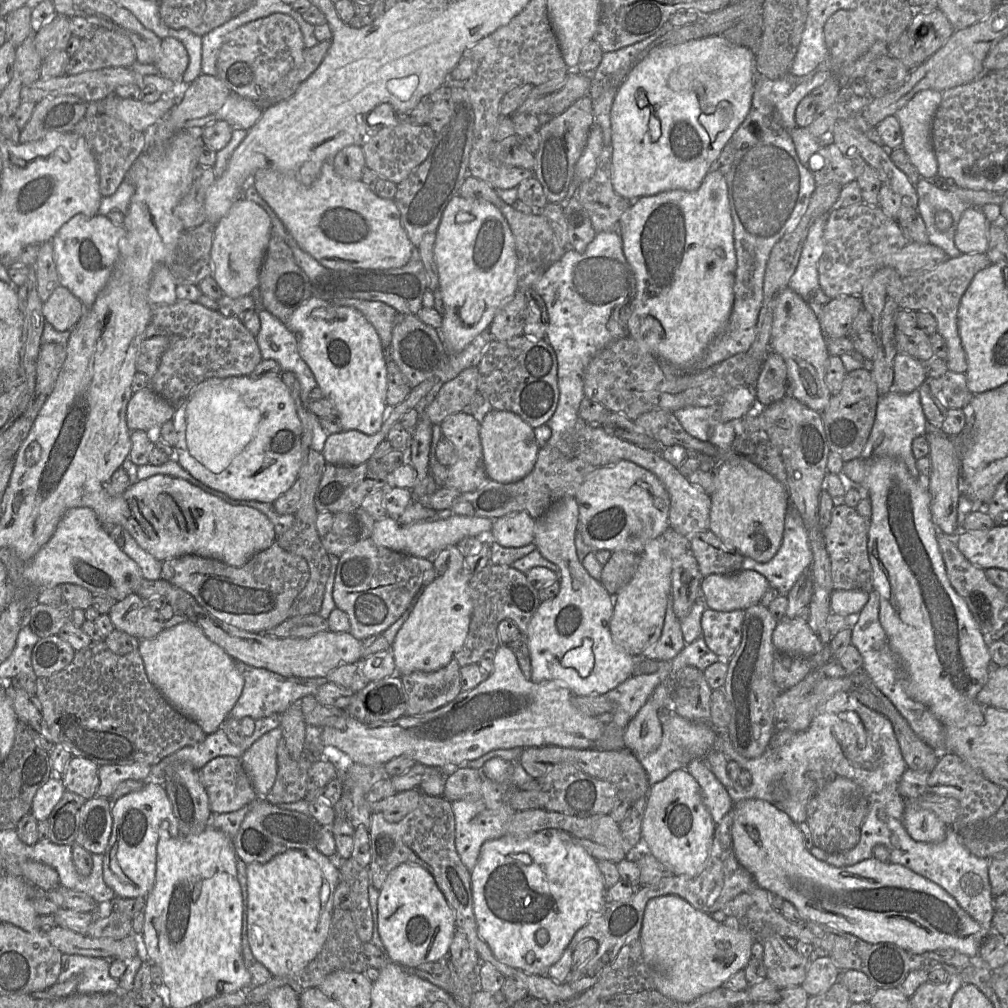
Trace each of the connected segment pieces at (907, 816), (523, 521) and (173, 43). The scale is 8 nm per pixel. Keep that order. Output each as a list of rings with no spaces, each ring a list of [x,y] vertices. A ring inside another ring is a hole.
[[[904,807],[903,826],[909,836],[916,842],[942,842],[948,830],[932,811],[927,809],[913,809]]]
[[[524,511],[492,519],[494,542],[506,548],[526,546],[534,541],[535,519]]]
[[[173,37],[162,39],[161,52],[154,65],[159,75],[179,82],[188,67],[189,56],[183,44]]]

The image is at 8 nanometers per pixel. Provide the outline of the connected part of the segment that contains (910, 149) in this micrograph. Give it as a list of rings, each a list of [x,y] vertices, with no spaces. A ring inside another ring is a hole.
[[[922,90],[895,113],[902,130],[902,147],[921,178],[928,180],[935,179],[938,173],[932,125],[941,101],[942,92]]]

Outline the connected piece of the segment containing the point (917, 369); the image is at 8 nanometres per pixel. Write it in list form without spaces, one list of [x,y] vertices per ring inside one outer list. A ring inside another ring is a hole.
[[[897,353],[894,358],[894,379],[892,391],[908,394],[918,390],[927,378],[924,363],[903,353]]]

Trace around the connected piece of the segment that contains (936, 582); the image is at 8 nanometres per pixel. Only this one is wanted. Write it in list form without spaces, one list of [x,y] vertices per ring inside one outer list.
[[[891,457],[855,458],[843,464],[841,476],[867,490],[871,501],[868,556],[873,590],[879,596],[880,624],[889,646],[905,669],[907,693],[926,706],[944,727],[981,725],[984,722],[984,707],[977,702],[976,696],[988,680],[991,657],[983,634],[947,577],[936,539],[938,529],[931,520],[928,489],[919,484],[902,461]]]

